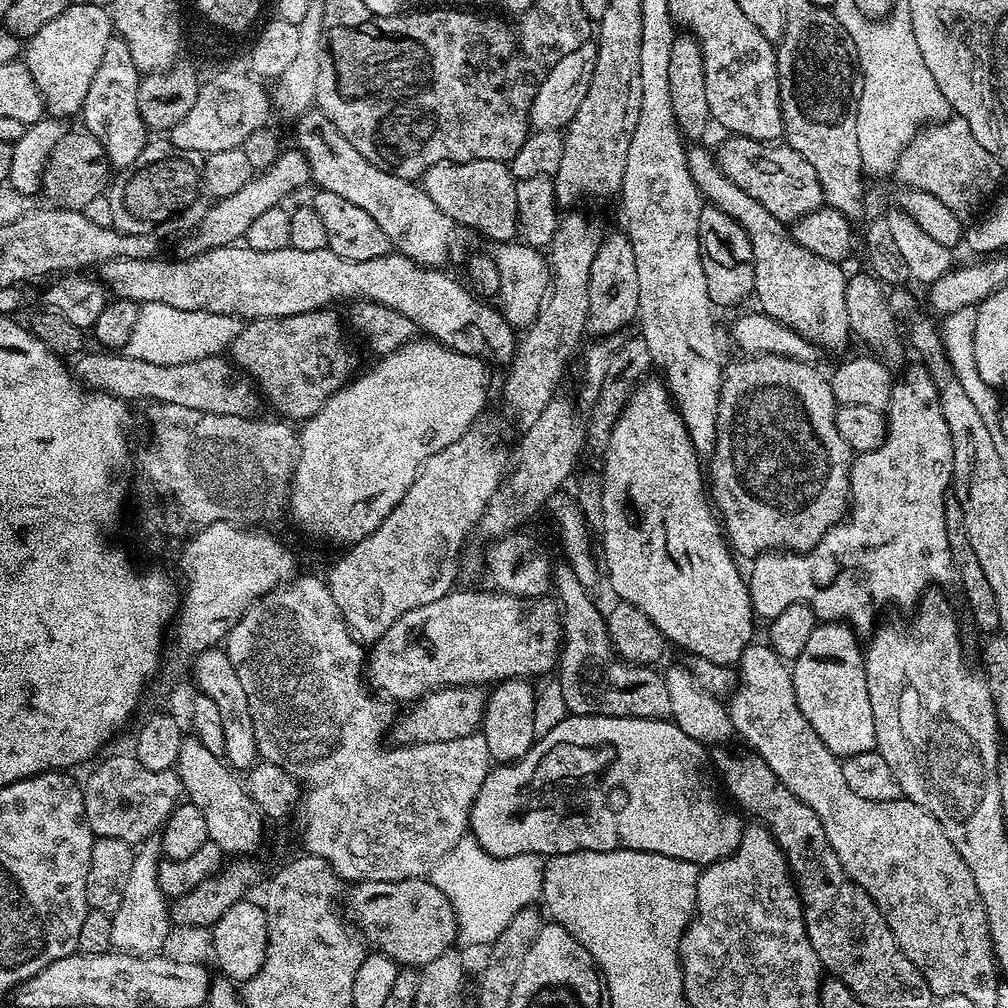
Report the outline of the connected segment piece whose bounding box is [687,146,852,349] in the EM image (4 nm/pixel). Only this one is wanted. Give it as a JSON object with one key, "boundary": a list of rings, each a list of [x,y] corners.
{"boundary":[[[692,146],[687,149],[688,169],[698,186],[700,195],[711,207],[730,214],[748,232],[752,243],[752,262],[756,265],[756,287],[754,289],[754,300],[757,300],[759,311],[764,312],[770,318],[790,326],[802,338],[806,338],[811,344],[824,348],[840,348],[847,340],[850,340],[852,327],[850,317],[846,314],[846,282],[848,276],[843,272],[841,265],[835,260],[827,260],[810,250],[803,248],[794,238],[793,233],[778,218],[762,214],[764,207],[762,202],[754,202],[746,190],[738,190],[726,174],[716,164],[716,157],[711,151],[704,148]]]}

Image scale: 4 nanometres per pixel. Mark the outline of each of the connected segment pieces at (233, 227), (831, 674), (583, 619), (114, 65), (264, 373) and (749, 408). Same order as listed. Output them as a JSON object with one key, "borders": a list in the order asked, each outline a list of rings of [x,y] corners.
{"borders":[[[[295,146],[289,148],[283,149],[270,167],[255,173],[250,182],[242,186],[237,193],[230,194],[230,198],[215,201],[198,227],[181,239],[184,241],[180,244],[179,255],[187,258],[197,256],[199,252],[208,252],[211,248],[226,248],[235,245],[246,236],[247,228],[260,214],[276,205],[283,205],[286,196],[305,185],[308,186],[311,183],[311,172],[306,156],[302,154],[300,148]]],[[[820,622],[817,623],[814,634],[803,648],[802,654],[791,665],[794,692],[798,698],[798,704],[806,720],[814,726],[814,730],[822,742],[832,753],[841,758],[871,752],[876,746],[874,734],[874,710],[870,710],[870,694],[866,690],[866,670],[864,669],[864,652],[862,644],[856,641],[857,635],[853,629],[844,622]]],[[[568,562],[557,563],[552,570],[555,599],[562,609],[562,647],[558,661],[558,681],[567,711],[574,716],[617,716],[618,718],[646,718],[667,720],[671,717],[670,693],[666,691],[663,675],[652,666],[629,664],[620,659],[608,637],[605,613],[592,601],[592,592],[578,580]]],[[[119,38],[108,40],[102,54],[102,63],[98,65],[98,71],[90,82],[86,102],[78,113],[79,119],[84,119],[83,131],[97,139],[113,169],[129,168],[134,158],[142,154],[150,139],[150,129],[142,122],[142,114],[138,114],[141,75],[134,66],[134,58],[130,58],[130,46],[126,46],[126,42]]],[[[332,310],[249,320],[232,339],[231,363],[237,369],[245,368],[244,372],[254,381],[263,399],[272,403],[276,411],[273,413],[288,422],[303,422],[344,387],[350,376],[348,372],[356,366],[355,358],[348,356],[344,345],[342,320],[341,324]]],[[[766,354],[765,356],[745,355],[744,360],[733,359],[724,369],[721,378],[721,392],[718,394],[716,445],[711,450],[712,472],[710,468],[710,496],[718,513],[719,523],[726,535],[731,551],[737,557],[755,558],[764,552],[783,550],[786,552],[808,552],[835,524],[845,519],[846,509],[850,504],[848,491],[848,474],[852,470],[854,453],[852,447],[838,434],[836,425],[836,409],[838,407],[829,377],[824,376],[812,364],[804,364],[800,360],[791,360],[785,356]]]]}

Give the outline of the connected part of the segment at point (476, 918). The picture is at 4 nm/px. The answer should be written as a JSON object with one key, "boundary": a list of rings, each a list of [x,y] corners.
{"boundary":[[[465,834],[442,859],[432,867],[430,879],[450,902],[456,911],[458,928],[476,944],[491,945],[493,940],[510,926],[510,918],[521,909],[535,905],[544,891],[543,856],[518,854],[510,858],[498,858],[486,854],[482,846]]]}

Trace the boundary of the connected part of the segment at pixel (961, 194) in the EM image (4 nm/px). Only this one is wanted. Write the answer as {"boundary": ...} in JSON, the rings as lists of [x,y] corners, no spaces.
{"boundary":[[[955,114],[949,115],[947,120],[932,122],[921,128],[902,150],[894,173],[903,187],[934,194],[934,198],[946,202],[946,206],[950,206],[950,210],[961,218],[967,218],[975,208],[983,209],[989,203],[990,197],[997,191],[1000,175],[1002,169],[995,151],[983,140],[974,138],[974,130],[970,130],[967,122]]]}

